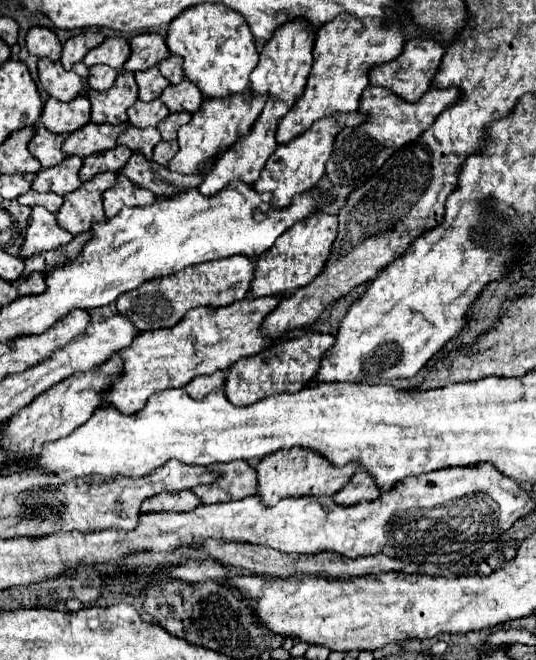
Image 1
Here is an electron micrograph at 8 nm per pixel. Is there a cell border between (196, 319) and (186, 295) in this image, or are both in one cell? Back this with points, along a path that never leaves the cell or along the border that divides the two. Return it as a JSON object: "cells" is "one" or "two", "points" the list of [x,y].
{"cells":"two","points":[[157,328],[175,327],[175,324],[178,324],[183,319],[183,316],[187,315],[187,312],[195,308],[227,307],[229,304],[233,304]]}

